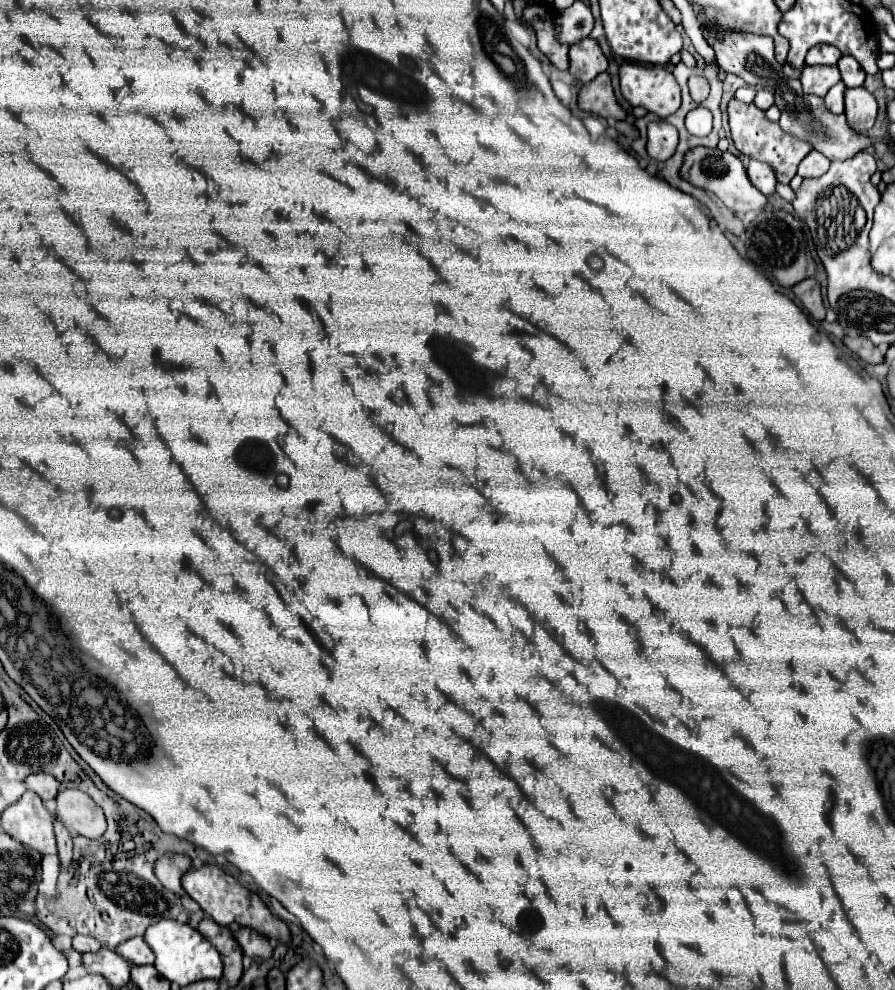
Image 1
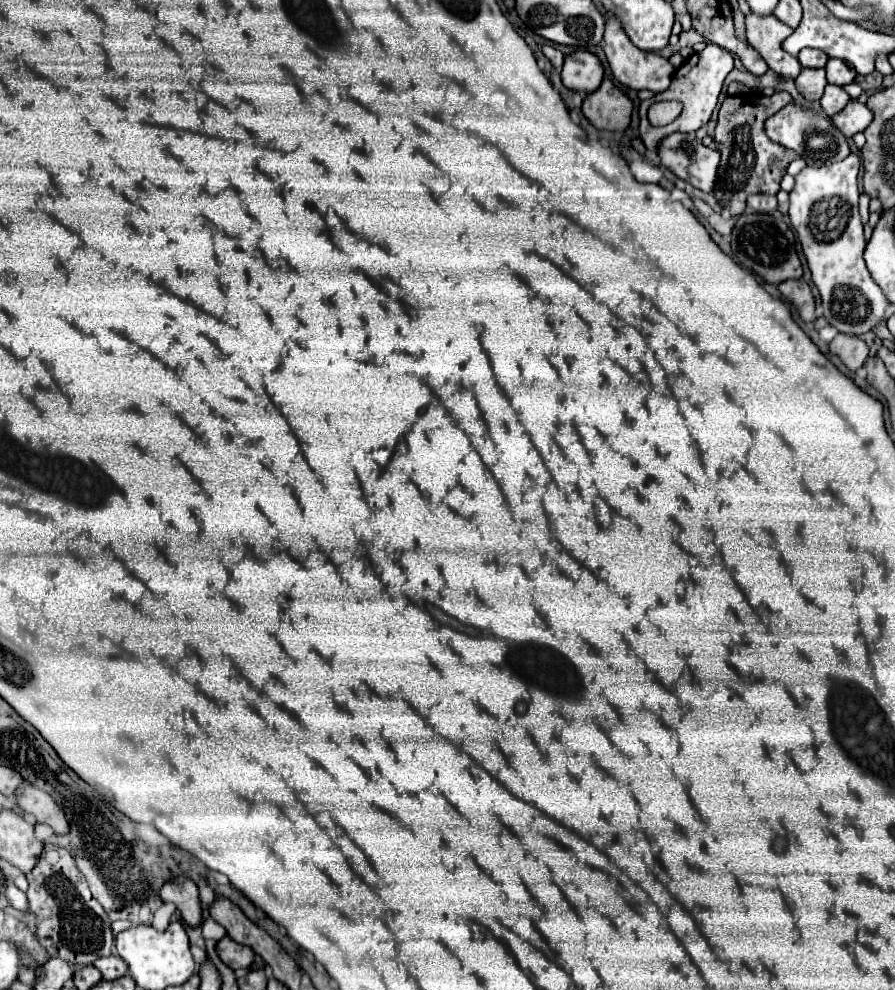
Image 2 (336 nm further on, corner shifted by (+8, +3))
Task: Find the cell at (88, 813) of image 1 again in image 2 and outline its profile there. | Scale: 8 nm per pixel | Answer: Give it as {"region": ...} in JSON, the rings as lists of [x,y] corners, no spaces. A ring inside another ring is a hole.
{"region":[[[20,785],[16,789],[16,799],[24,813],[32,815],[38,823],[50,825],[56,835],[68,833],[68,821],[62,809],[56,805],[56,801],[48,793],[34,789],[32,785]]]}

